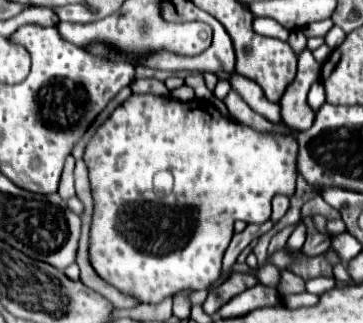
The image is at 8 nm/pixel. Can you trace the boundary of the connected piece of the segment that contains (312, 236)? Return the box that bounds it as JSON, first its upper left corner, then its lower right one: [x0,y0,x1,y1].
[301,220,331,256]

